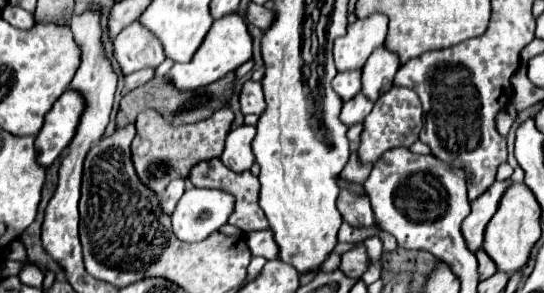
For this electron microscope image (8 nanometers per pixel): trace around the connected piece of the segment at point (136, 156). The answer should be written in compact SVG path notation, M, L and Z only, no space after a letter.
M222 107L206 121L174 127L174 125L168 125L166 121L162 121L162 117L156 111L152 111L152 109L142 111L136 121L138 133L132 141L132 163L138 173L138 179L148 189L152 189L156 195L160 195L172 179L186 179L190 167L194 167L196 163L200 163L204 159L214 159L214 157L222 155L224 141L230 131L232 119L234 119L232 109Z

